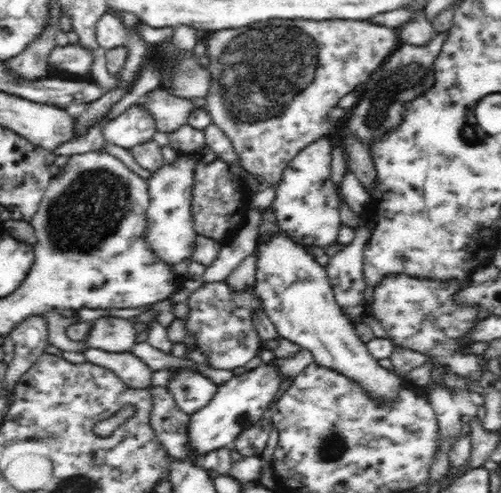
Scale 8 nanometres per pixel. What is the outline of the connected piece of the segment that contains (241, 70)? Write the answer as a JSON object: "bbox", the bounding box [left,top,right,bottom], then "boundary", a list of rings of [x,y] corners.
{"bbox":[203,19,401,188],"boundary":[[[281,19],[281,21],[272,20],[269,23],[256,22],[246,27],[205,34],[203,39],[206,45],[207,57],[209,57],[210,61],[207,68],[211,70],[212,76],[208,94],[204,97],[206,105],[204,105],[203,108],[209,112],[212,123],[219,127],[231,140],[233,149],[238,155],[241,168],[253,176],[255,180],[264,181],[273,188],[282,180],[284,170],[288,167],[287,163],[289,163],[299,151],[303,151],[309,143],[315,143],[317,139],[323,139],[323,137],[328,138],[329,135],[333,135],[335,124],[334,121],[329,120],[327,115],[329,115],[329,111],[331,111],[333,107],[337,107],[339,99],[345,97],[345,95],[351,93],[351,91],[354,91],[357,85],[366,83],[367,79],[369,79],[369,75],[371,75],[401,44],[398,30],[373,23],[370,20],[353,19],[327,19],[323,21],[303,20],[297,21],[297,23],[295,23],[295,21],[291,23],[291,21],[285,21],[285,19]]]}

